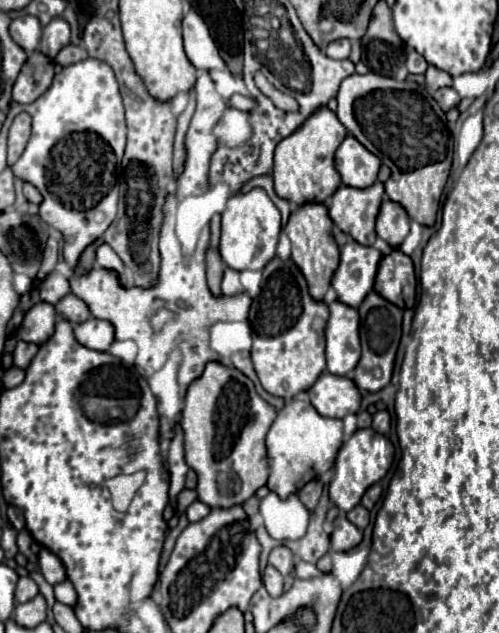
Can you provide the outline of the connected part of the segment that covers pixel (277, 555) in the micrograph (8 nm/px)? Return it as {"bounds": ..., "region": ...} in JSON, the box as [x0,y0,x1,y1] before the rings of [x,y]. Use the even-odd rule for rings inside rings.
{"bounds":[269,546,295,576],"region":[[[277,546],[275,550],[271,550],[271,556],[269,556],[269,564],[275,566],[283,576],[287,576],[293,568],[295,568],[295,562],[293,562],[293,552],[285,546]]]}

